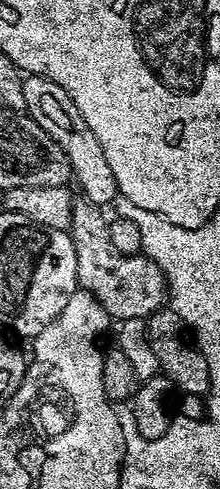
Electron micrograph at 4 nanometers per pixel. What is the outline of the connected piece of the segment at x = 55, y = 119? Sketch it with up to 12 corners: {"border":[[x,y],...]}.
{"border":[[23,79],[25,113],[69,156],[82,197],[119,188],[97,136],[61,84]]}

